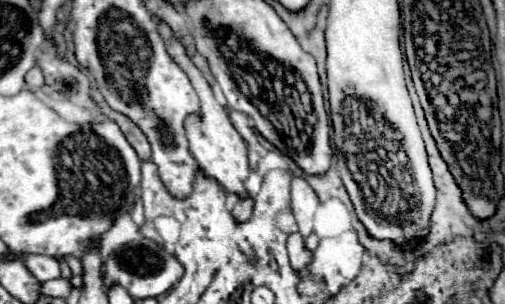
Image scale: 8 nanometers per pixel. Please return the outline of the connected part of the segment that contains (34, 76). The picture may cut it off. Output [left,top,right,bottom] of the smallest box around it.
[25,66,45,88]

